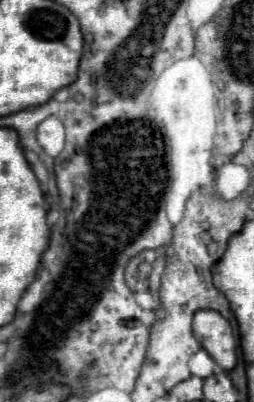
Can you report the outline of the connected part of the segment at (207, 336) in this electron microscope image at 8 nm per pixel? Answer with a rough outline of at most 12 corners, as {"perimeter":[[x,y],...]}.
{"perimeter":[[198,310],[192,332],[220,368],[236,366],[232,326]]}

